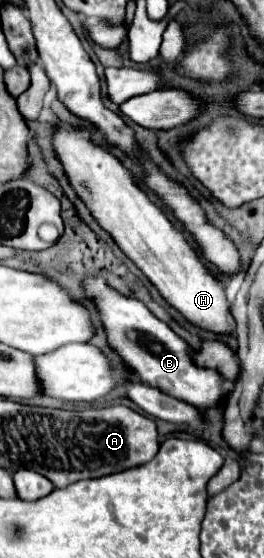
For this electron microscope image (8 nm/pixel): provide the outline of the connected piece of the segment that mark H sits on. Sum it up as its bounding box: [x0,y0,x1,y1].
[52,126,234,334]

